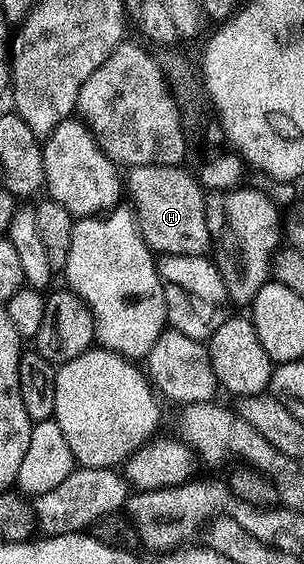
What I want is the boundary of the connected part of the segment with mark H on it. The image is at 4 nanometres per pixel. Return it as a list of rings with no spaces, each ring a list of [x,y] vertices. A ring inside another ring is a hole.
[[[142,165],[141,167],[127,168],[126,199],[135,214],[136,227],[140,230],[142,241],[146,241],[146,245],[153,253],[160,255],[204,255],[209,250],[212,238],[206,225],[205,198],[205,188],[200,186],[200,182],[187,166]]]

